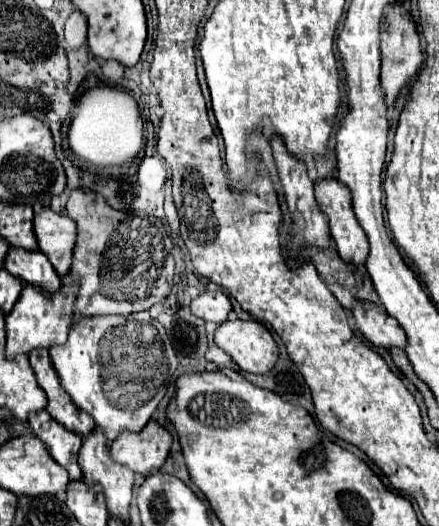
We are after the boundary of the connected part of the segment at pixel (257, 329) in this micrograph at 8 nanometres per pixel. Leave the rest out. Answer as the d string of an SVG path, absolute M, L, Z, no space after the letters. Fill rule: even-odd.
M227 320L215 330L215 344L225 350L243 372L251 374L269 372L279 356L271 332L255 320Z

